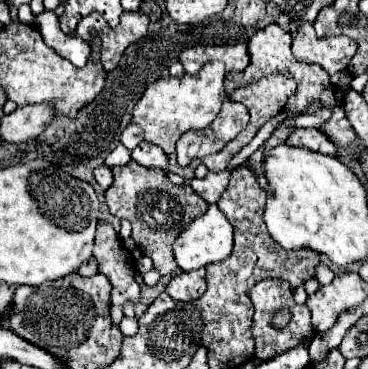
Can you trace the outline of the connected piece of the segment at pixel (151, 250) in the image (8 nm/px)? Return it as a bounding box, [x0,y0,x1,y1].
[105,160,207,276]

